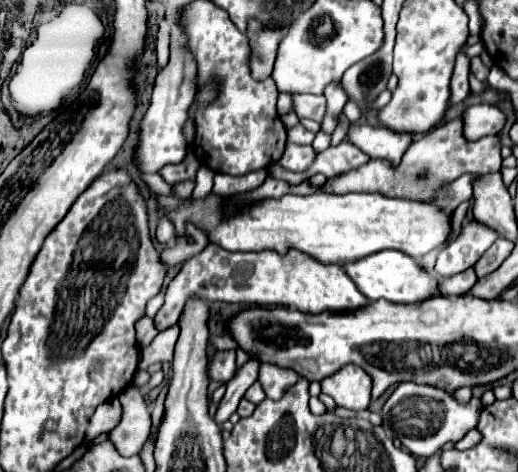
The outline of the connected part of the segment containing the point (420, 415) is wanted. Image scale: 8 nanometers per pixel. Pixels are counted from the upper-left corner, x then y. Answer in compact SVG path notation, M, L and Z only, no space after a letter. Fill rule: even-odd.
M402 383L394 389L394 393L388 397L388 401L382 407L382 427L388 433L388 437L392 439L400 439L402 445L412 453L412 455L434 455L444 443L448 441L458 441L462 439L462 435L470 429L476 427L478 423L478 415L482 409L482 401L478 397L472 397L472 401L468 405L460 405L454 401L454 397L438 387L430 387L430 385L414 385L414 383Z

